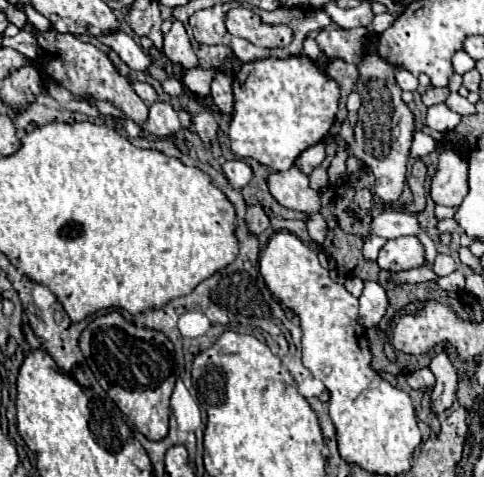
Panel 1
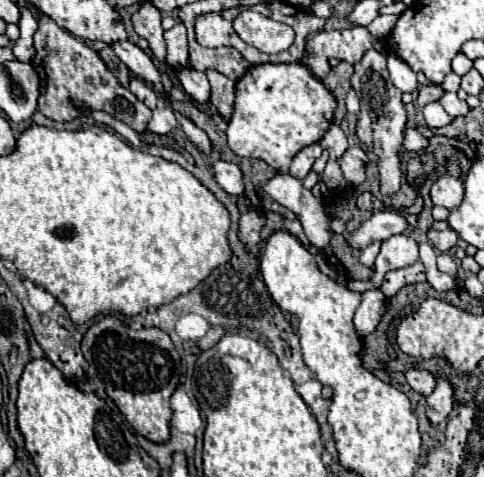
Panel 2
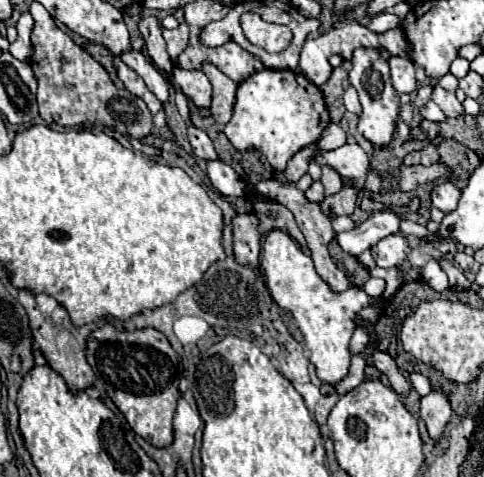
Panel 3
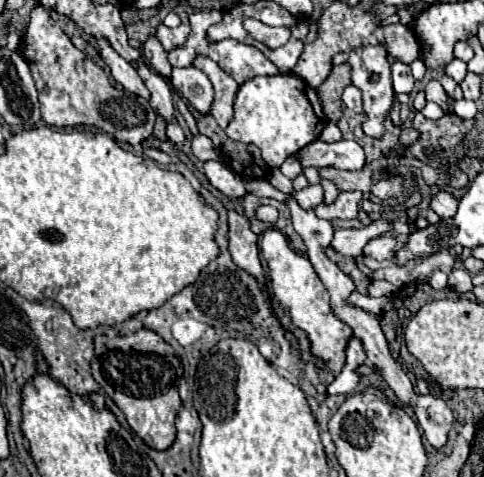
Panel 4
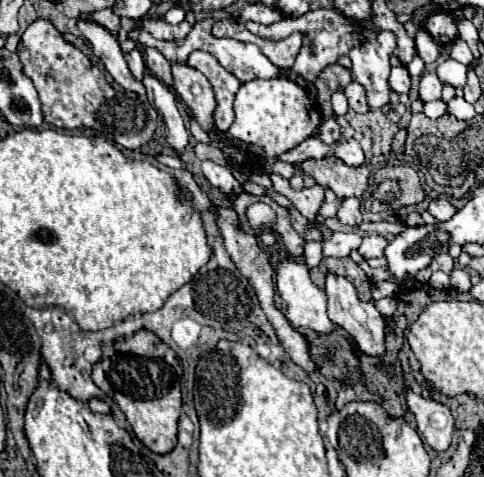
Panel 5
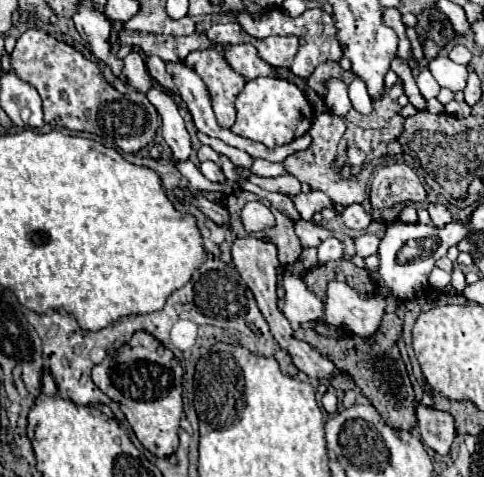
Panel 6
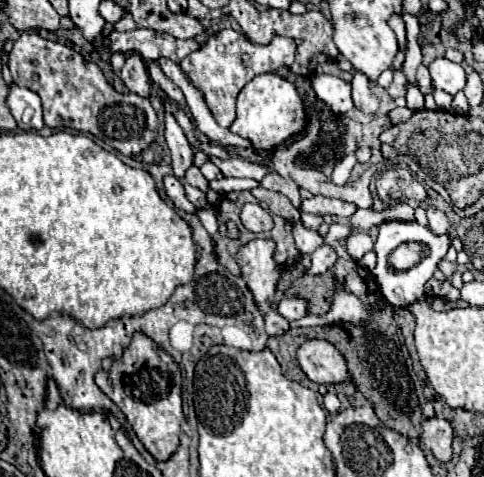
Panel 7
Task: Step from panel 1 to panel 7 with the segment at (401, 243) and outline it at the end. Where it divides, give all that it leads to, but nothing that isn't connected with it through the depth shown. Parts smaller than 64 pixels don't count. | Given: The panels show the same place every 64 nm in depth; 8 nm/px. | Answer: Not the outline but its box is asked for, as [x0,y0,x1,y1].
[346,232,374,260]

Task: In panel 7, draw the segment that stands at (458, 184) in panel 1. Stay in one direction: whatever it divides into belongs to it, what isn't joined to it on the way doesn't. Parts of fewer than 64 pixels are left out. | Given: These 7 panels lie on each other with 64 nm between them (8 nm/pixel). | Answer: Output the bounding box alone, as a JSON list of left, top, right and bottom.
[426,208,450,236]

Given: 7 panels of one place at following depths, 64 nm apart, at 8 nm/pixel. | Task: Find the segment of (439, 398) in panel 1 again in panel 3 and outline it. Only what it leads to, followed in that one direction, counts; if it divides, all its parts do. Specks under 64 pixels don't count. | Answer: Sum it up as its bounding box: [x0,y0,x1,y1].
[420,390,452,444]

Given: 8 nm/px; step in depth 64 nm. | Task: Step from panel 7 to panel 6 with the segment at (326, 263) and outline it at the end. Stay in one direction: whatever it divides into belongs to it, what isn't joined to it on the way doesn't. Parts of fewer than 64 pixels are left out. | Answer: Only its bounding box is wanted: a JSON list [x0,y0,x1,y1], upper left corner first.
[318,238,344,264]

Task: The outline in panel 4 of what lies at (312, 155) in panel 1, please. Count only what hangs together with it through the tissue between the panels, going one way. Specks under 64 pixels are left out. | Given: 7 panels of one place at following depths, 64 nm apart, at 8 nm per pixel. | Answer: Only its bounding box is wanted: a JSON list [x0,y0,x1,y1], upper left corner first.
[280,158,302,180]

